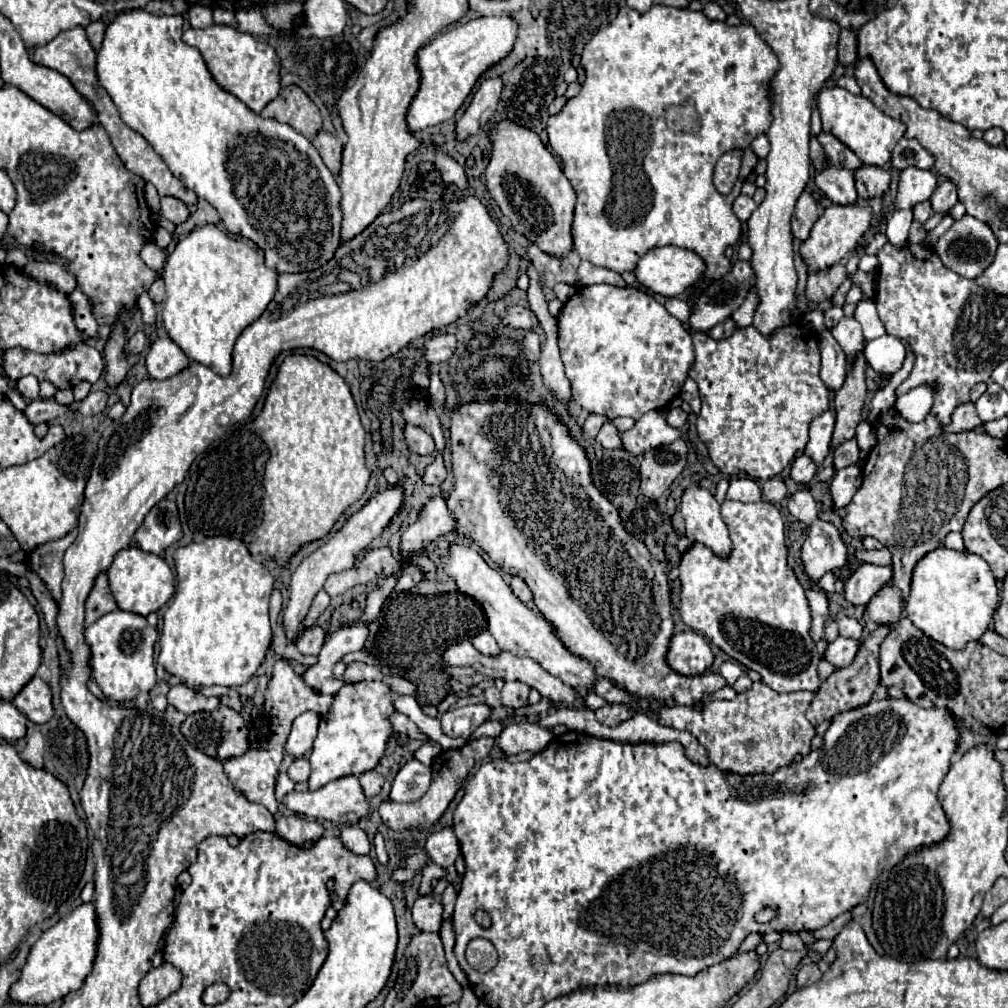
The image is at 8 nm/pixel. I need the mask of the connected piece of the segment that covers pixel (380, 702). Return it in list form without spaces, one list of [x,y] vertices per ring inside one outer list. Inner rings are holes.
[[[360,680],[344,684],[332,700],[332,708],[320,716],[318,734],[310,752],[310,790],[322,788],[324,784],[354,774],[360,776],[374,770],[384,756],[386,744],[392,736],[390,716],[396,712],[394,700],[398,694],[380,680]]]

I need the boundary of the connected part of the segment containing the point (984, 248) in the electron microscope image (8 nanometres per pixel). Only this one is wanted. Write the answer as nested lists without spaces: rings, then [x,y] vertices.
[[[964,216],[960,220],[956,220],[950,230],[936,242],[934,250],[938,252],[940,260],[944,262],[944,266],[964,278],[970,278],[970,280],[976,280],[984,268],[988,268],[994,260],[994,254],[996,254],[996,248],[998,248],[998,240],[994,238],[992,230],[988,228],[988,224],[972,218],[972,216]]]

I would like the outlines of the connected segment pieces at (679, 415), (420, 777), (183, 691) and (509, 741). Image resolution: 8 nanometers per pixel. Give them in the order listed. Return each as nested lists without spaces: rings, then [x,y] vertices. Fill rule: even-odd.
[[[672,408],[672,410],[668,412],[668,416],[666,416],[668,424],[672,424],[674,428],[682,428],[684,422],[686,422],[686,418],[688,418],[688,414],[686,414],[682,408]]]
[[[412,758],[396,774],[396,778],[392,782],[390,798],[394,802],[414,802],[414,800],[422,798],[430,786],[430,778],[432,778],[432,768],[424,766],[416,758]]]
[[[178,684],[178,686],[172,686],[170,692],[168,692],[168,702],[180,710],[180,712],[186,712],[186,714],[192,714],[192,712],[212,712],[212,710],[218,710],[220,706],[220,698],[206,698],[202,694],[196,694],[192,692],[190,688]]]
[[[518,722],[502,730],[502,734],[498,736],[498,746],[504,754],[518,754],[524,750],[540,752],[548,746],[550,740],[552,740],[552,732],[540,728],[538,724]]]

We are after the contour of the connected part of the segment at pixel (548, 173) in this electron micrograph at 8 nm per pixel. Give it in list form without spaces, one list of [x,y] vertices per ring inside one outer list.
[[[500,122],[496,130],[490,132],[490,138],[494,152],[486,168],[486,186],[502,214],[510,218],[516,232],[524,234],[542,252],[566,258],[574,248],[572,216],[576,194],[558,160],[548,152],[536,132],[514,122]]]

